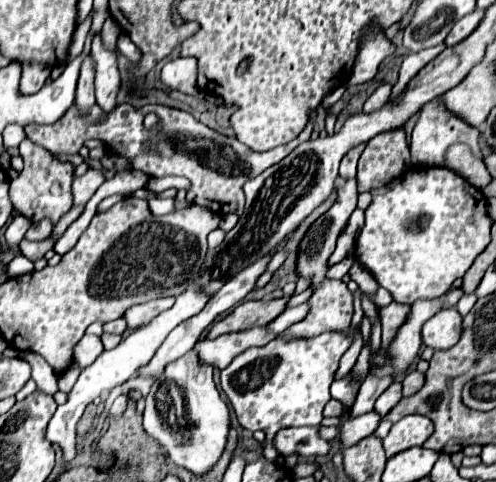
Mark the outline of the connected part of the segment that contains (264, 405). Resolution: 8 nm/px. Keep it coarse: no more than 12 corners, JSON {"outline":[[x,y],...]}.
{"outline":[[352,338],[248,348],[220,374],[238,422],[320,426]]}

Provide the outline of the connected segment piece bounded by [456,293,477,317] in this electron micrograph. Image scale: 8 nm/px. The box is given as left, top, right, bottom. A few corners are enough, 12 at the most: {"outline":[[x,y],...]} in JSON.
{"outline":[[463,295],[456,305],[464,317],[474,306],[477,296]]}

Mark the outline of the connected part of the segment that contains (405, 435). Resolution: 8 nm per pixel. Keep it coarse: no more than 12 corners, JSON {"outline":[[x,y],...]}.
{"outline":[[410,414],[384,438],[386,456],[422,446],[434,432],[426,416]]}

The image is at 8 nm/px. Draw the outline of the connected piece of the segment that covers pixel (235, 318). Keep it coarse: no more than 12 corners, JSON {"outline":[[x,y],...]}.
{"outline":[[288,298],[248,300],[214,322],[208,338],[266,326]]}

